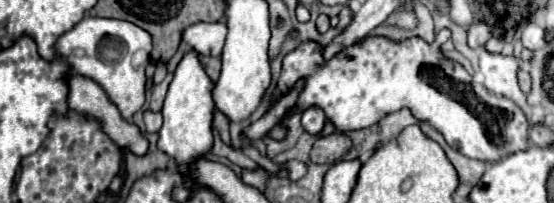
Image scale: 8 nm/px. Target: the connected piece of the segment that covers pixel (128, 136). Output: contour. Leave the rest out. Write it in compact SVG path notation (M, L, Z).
M76 73L66 75L66 81L68 81L68 107L70 107L70 109L74 109L74 111L78 111L78 113L84 113L84 115L90 115L90 117L94 115L94 117L102 123L102 127L104 127L104 131L108 133L108 137L110 137L120 149L128 149L128 151L134 153L134 155L146 155L146 153L148 153L148 139L144 137L144 133L138 129L136 123L126 121L126 119L120 117L120 111L116 109L114 103L110 103L110 99L106 97L104 89L102 89L98 83L94 83L92 79L80 77L80 75L76 75Z

